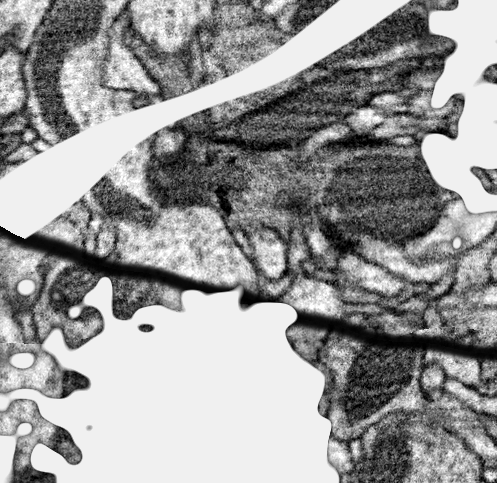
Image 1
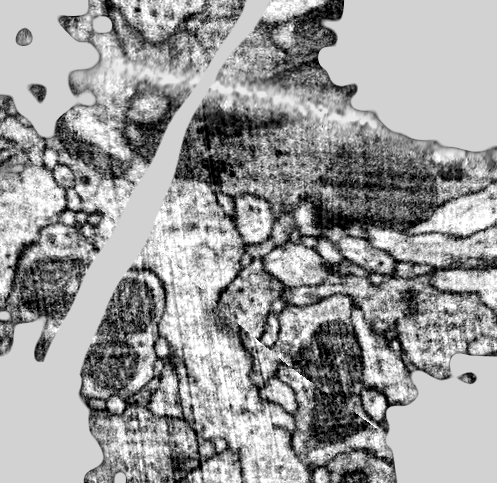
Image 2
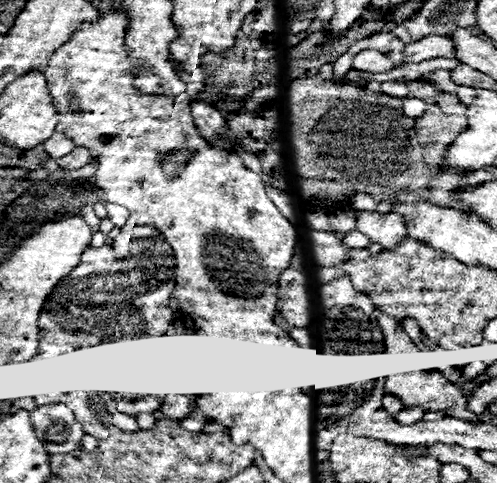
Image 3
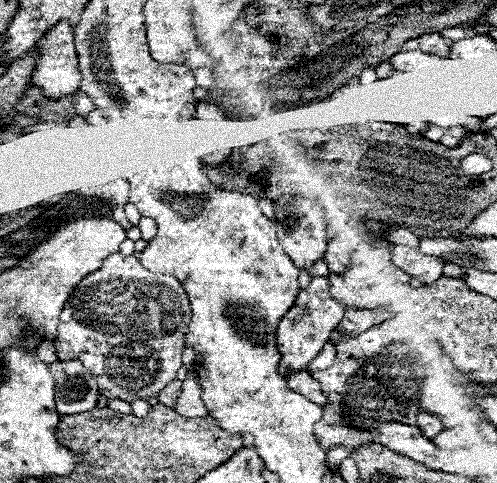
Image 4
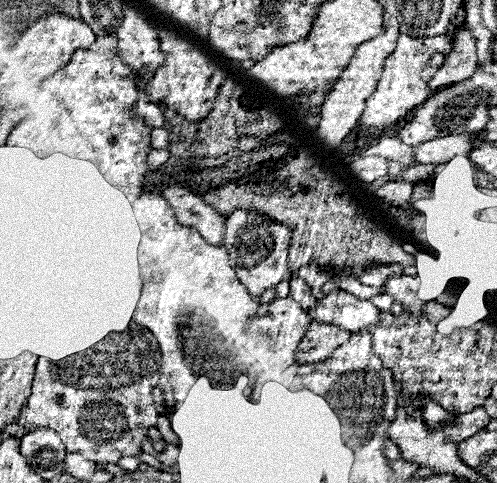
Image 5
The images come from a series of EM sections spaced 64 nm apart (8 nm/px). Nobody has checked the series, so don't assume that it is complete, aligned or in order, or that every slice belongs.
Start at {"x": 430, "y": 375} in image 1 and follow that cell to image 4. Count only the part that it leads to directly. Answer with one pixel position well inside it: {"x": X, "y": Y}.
{"x": 430, "y": 427}

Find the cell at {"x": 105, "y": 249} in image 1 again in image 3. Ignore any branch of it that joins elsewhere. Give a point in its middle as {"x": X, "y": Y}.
{"x": 117, "y": 213}

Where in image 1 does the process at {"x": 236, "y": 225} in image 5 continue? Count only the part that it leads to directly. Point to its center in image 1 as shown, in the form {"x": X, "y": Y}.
{"x": 269, "y": 249}

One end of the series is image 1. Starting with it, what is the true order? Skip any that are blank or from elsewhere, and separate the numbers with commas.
1, 2, 4, 3, 5

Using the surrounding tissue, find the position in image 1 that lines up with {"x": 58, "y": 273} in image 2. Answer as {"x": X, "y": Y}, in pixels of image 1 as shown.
{"x": 86, "y": 276}

